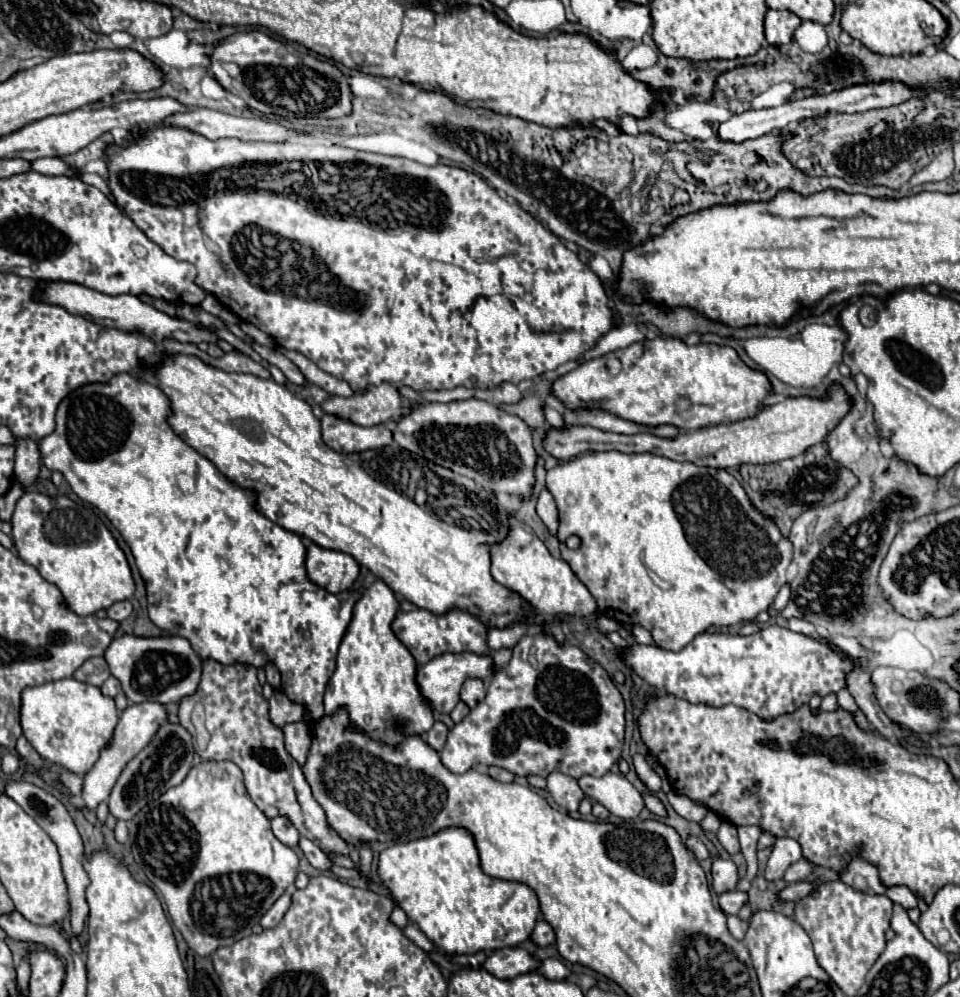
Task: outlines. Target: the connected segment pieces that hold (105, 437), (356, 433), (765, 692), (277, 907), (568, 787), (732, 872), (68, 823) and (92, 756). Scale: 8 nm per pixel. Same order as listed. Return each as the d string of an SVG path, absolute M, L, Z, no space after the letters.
M115 375L115 379L111 379L111 383L91 383L87 387L79 387L77 391L67 395L67 399L63 399L63 403L59 405L55 431L39 441L41 459L49 471L59 471L67 479L71 489L83 501L87 501L93 507L97 507L99 511L103 511L109 517L109 521L113 523L113 527L119 529L119 533L123 535L123 539L127 541L127 545L133 551L137 569L139 569L139 573L145 581L145 587L147 587L149 617L159 629L167 631L167 633L173 631L179 637L187 637L191 647L195 649L195 653L201 659L213 659L223 665L241 663L241 665L249 665L249 667L257 667L257 669L263 669L267 663L273 663L281 673L283 693L293 703L299 703L301 707L305 707L305 711L309 713L309 721L319 721L325 715L323 713L323 695L325 695L325 687L327 687L327 683L335 671L335 665L337 665L337 661L335 661L337 647L351 623L353 607L359 601L361 593L359 591L343 591L343 593L333 595L333 593L325 591L323 587L315 585L307 577L307 571L305 571L305 545L303 545L301 537L297 533L291 533L291 531L283 529L281 525L269 521L267 517L263 517L263 513L255 507L257 493L253 489L237 485L235 481L225 477L209 459L205 459L193 447L183 443L183 439L179 435L175 435L175 431L167 423L171 413L173 413L171 401L157 385L153 385L149 381L139 383L131 375Z
M329 413L321 417L321 435L325 445L339 453L359 453L393 443L393 433L387 425L363 427L349 419Z
M769 625L753 635L721 635L721 633L701 633L681 651L667 651L649 645L633 645L623 651L623 661L647 683L655 685L659 693L671 693L689 703L709 703L709 705L739 705L763 719L773 719L775 715L791 713L799 705L809 703L813 693L821 697L829 691L837 693L845 687L845 673L851 671L851 661L841 659L839 649L831 649L817 639L793 633L779 625Z
M287 891L287 893L283 893L283 895L273 903L273 907L261 917L259 925L261 925L261 927L275 927L275 925L281 921L281 917L285 915L289 903L291 903L291 893Z
M561 771L549 773L549 777L547 777L547 791L553 797L553 801L559 807L567 809L569 813L575 813L579 803L581 803L581 799L585 797L585 793L579 789L577 781L573 777L561 773Z
M725 859L713 861L713 891L715 893L735 891L737 881L739 881L739 875L733 861L725 861Z
M13 781L5 787L5 795L9 795L27 815L31 815L37 825L53 839L53 843L57 845L59 849L59 855L61 855L61 865L63 865L63 875L65 875L65 881L67 881L67 887L69 887L69 901L71 901L71 929L73 929L73 937L77 937L83 929L85 929L85 921L89 917L89 905L85 901L85 889L87 889L87 883L89 883L89 875L83 867L83 861L85 861L85 851L83 851L83 841L81 841L81 835L75 827L75 821L73 817L69 815L67 807L49 791L33 785L33 783L27 783L27 781Z
M59 679L39 687L27 687L21 695L21 727L27 741L33 749L47 761L53 761L75 775L85 775L99 761L99 753L111 743L115 725L119 721L119 711L115 709L115 701L105 697L99 687L77 681L77 679Z

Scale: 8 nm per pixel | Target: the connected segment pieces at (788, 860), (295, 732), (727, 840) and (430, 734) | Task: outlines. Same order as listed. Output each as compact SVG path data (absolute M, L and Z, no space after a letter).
M789 837L777 839L773 845L773 853L769 857L767 869L765 869L765 879L767 881L781 879L785 869L799 859L799 853L801 853L801 845L795 839L789 839Z
M299 721L299 723L289 723L283 727L285 735L285 749L287 753L303 767L309 757L309 747L311 747L311 733L309 727Z
M721 823L721 829L719 829L717 837L719 837L721 845L725 847L725 851L727 851L729 855L735 855L735 853L741 851L739 839L737 839L737 827L735 827L733 823Z
M435 723L433 727L431 727L431 731L427 731L427 735L425 735L425 741L427 741L427 745L429 747L433 747L435 751L441 751L443 749L443 745L445 745L445 739L447 739L447 727L443 725L443 723Z

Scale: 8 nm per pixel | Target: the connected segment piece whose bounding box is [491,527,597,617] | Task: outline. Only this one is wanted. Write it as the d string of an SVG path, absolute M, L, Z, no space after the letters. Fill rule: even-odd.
M513 527L511 535L501 543L491 547L491 575L501 585L517 591L525 601L529 601L541 615L571 615L571 617L591 617L597 613L597 603L573 575L571 567L563 559L555 559L545 543L527 529Z

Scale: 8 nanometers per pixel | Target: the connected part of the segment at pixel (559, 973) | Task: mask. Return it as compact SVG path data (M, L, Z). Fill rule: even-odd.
M545 959L545 961L541 961L537 973L541 973L547 979L559 979L561 981L561 979L565 979L569 975L569 969L557 959Z

